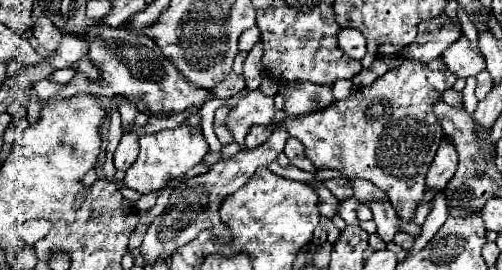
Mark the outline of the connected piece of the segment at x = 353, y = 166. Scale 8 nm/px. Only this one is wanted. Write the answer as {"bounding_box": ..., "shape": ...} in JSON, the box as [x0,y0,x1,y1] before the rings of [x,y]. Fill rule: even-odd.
{"bounding_box":[275,58,457,216],"shape":[[[439,58],[427,66],[405,60],[399,68],[391,68],[373,84],[357,88],[349,98],[325,110],[285,118],[275,126],[287,128],[287,132],[305,146],[305,156],[317,170],[337,170],[347,180],[365,178],[385,190],[395,208],[399,202],[401,214],[409,216],[425,194],[425,174],[443,138],[443,130],[435,114],[431,114],[431,106],[455,80],[457,78]]]}

